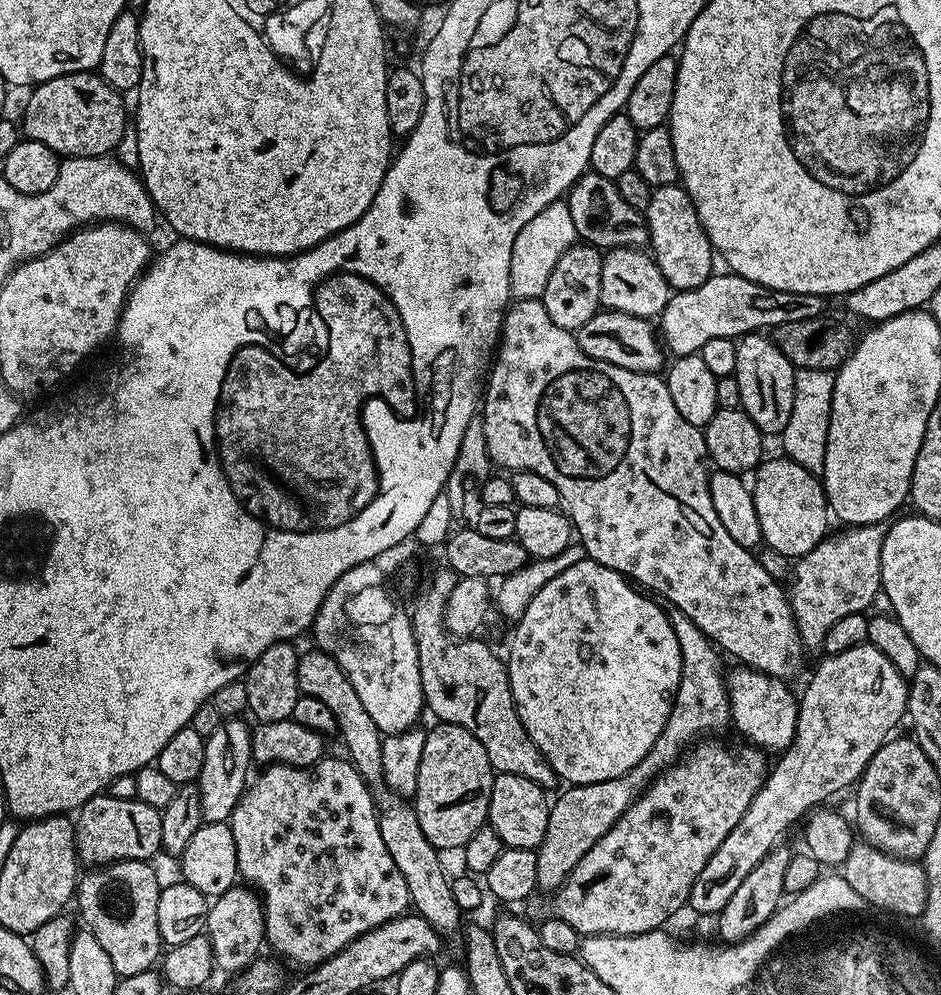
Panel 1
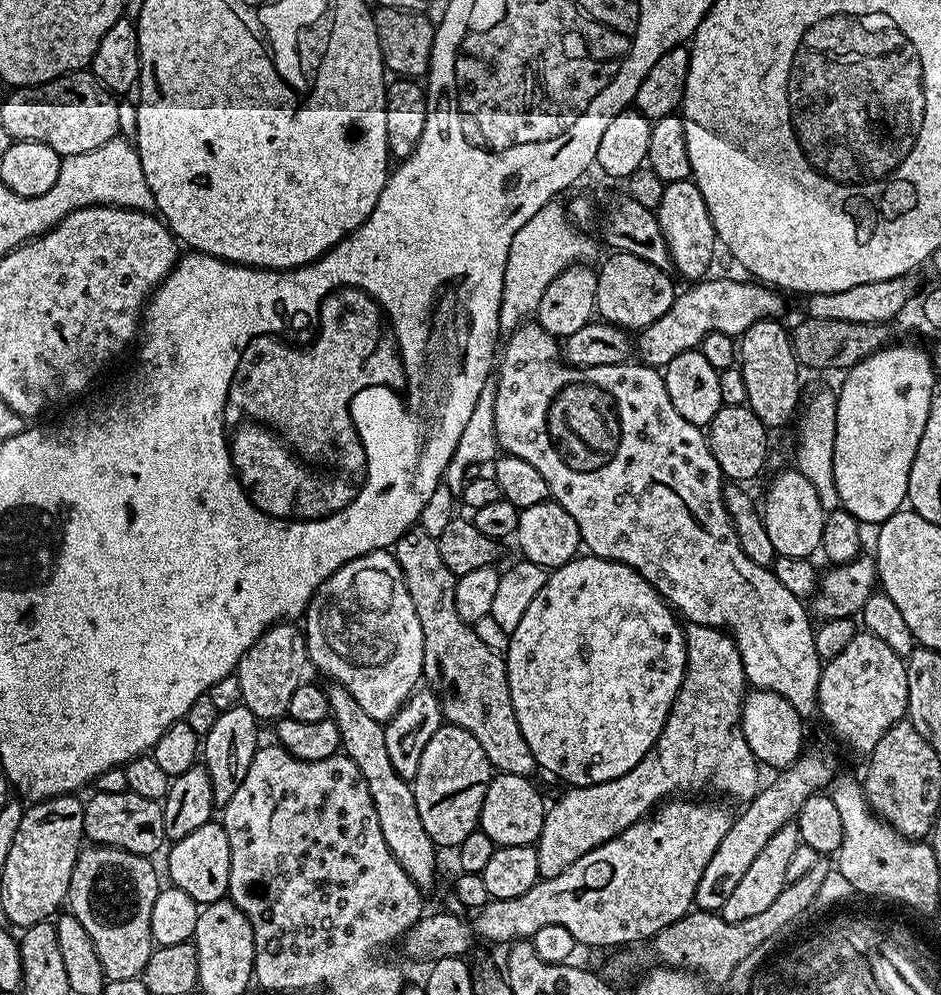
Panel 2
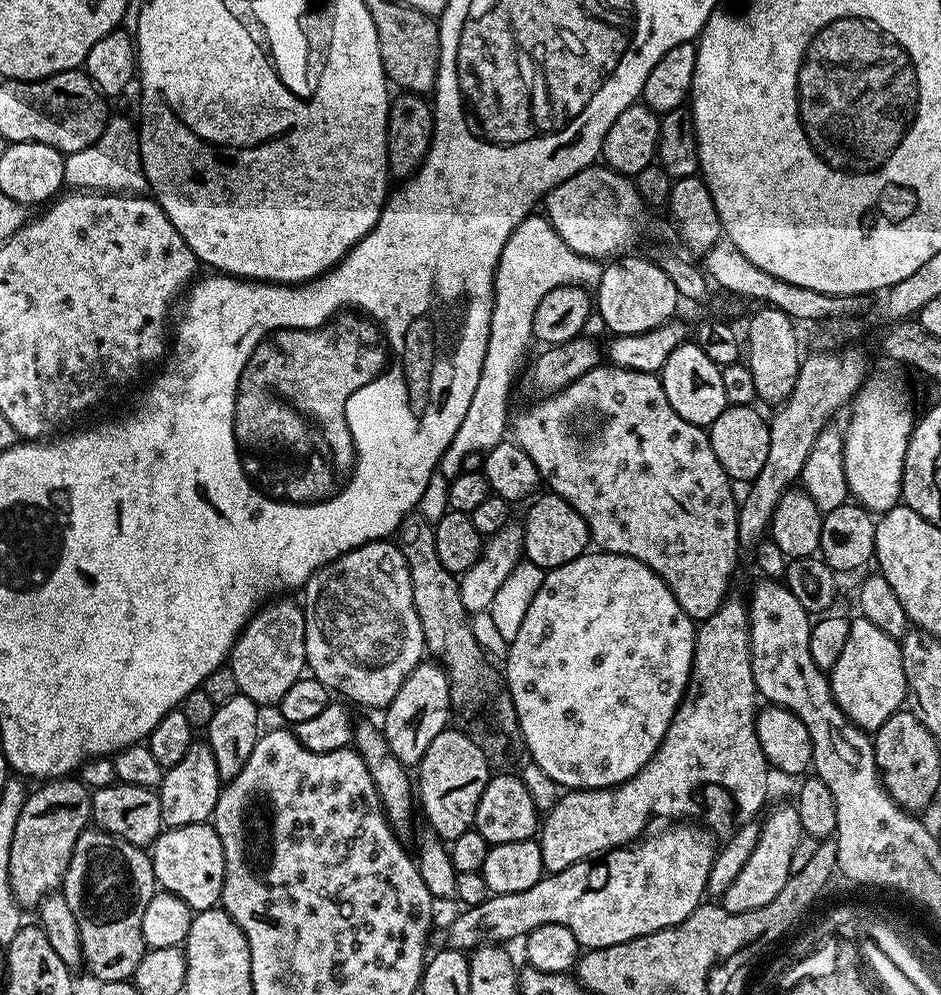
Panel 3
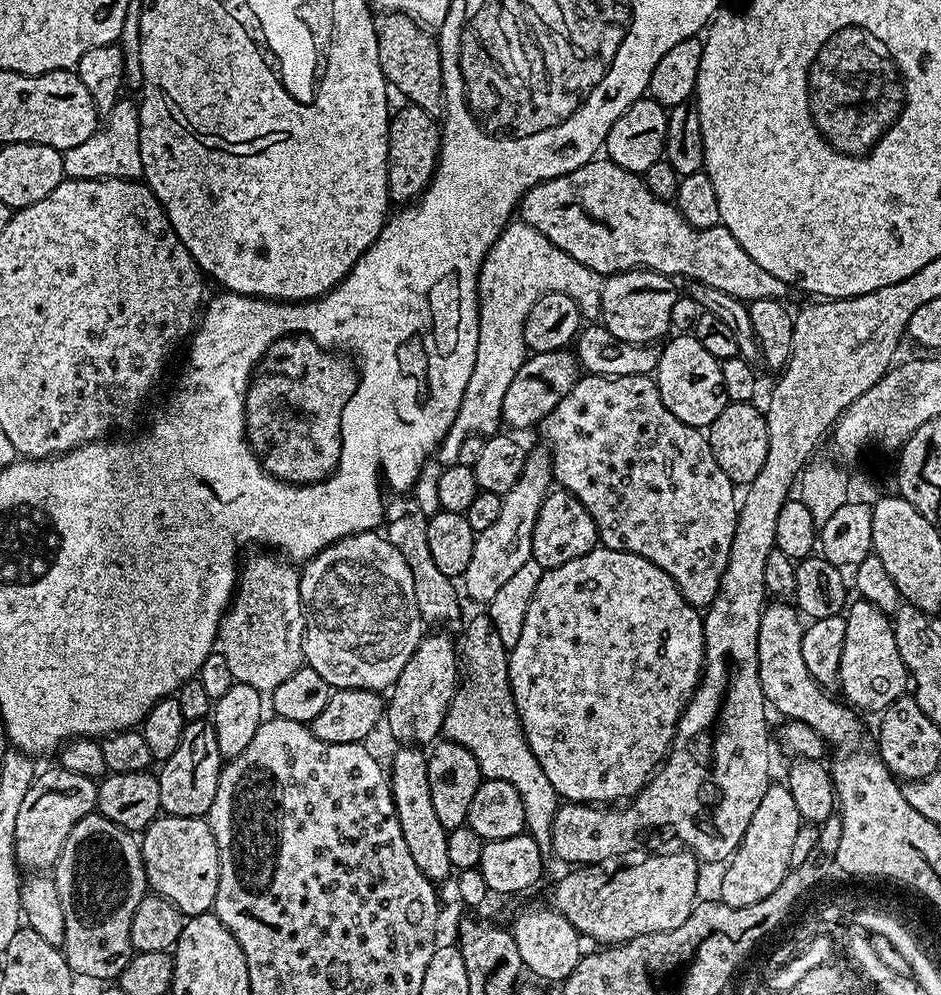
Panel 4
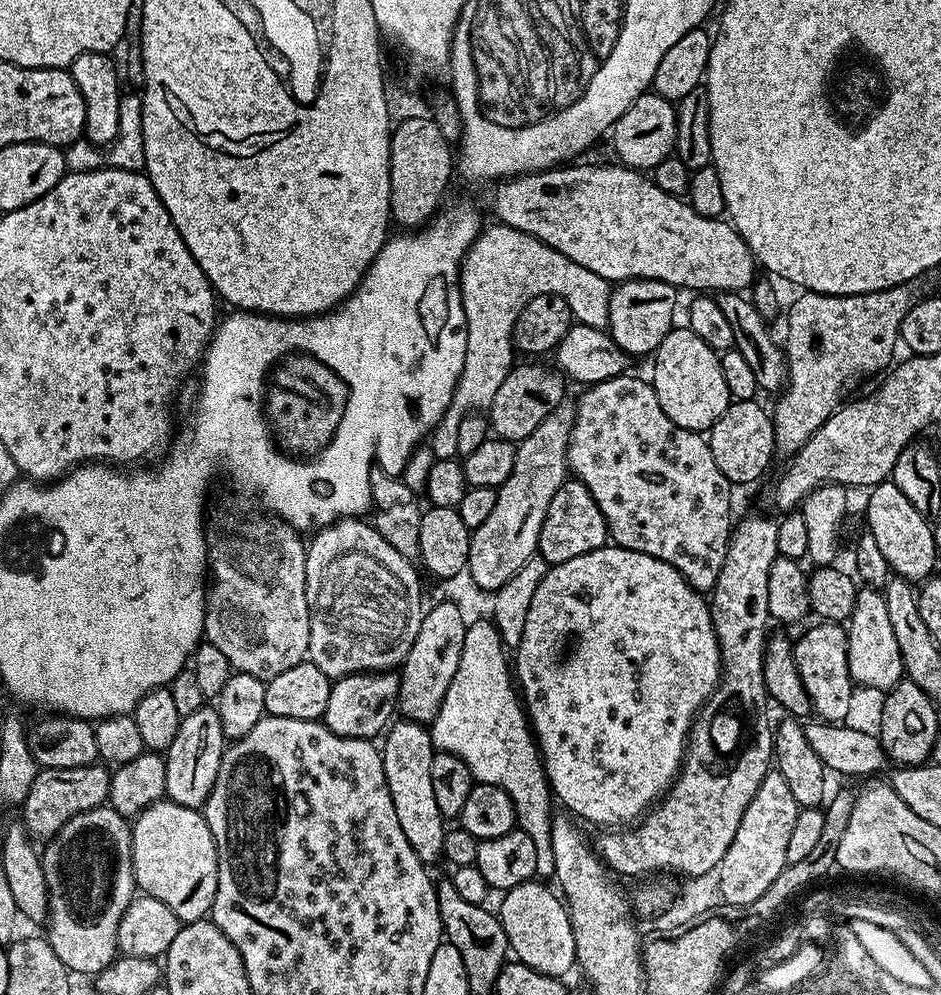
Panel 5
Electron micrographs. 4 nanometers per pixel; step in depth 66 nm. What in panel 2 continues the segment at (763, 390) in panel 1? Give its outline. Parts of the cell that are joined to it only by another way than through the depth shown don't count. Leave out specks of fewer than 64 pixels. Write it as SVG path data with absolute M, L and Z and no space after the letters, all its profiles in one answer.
M780 320L754 322L754 326L750 326L750 330L746 330L738 338L738 360L746 378L747 407L751 408L754 414L758 414L758 418L769 430L782 427L792 415L793 419L802 404L802 368L796 363L789 329L784 329L782 325Z

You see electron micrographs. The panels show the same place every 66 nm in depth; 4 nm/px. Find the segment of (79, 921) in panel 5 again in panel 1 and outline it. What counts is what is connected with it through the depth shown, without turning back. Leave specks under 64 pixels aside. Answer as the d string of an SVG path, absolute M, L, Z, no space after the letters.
M119 860L113 864L93 867L79 877L76 886L74 904L80 907L80 916L84 919L83 927L98 938L102 950L106 950L117 977L130 974L142 974L161 959L162 941L158 930L158 898L162 880L156 877L153 865L147 860Z

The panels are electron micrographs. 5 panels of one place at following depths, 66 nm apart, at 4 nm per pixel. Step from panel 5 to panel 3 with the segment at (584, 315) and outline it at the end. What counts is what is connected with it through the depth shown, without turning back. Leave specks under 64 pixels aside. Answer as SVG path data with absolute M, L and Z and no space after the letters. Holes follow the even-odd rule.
M533 214L524 219L523 224L516 227L515 234L502 246L502 254L498 258L496 277L492 287L492 313L490 314L490 340L486 342L486 358L482 366L482 375L478 377L478 386L474 389L474 398L470 398L470 406L466 410L466 418L462 418L462 426L458 426L458 434L450 442L450 446L442 454L440 467L433 472L430 482L426 482L426 490L422 490L422 498L418 505L421 516L430 521L442 519L448 511L449 478L465 471L468 459L477 452L483 454L498 446L506 438L510 428L510 412L508 416L508 395L512 392L512 382L524 351L528 348L528 340L532 336L534 310L550 290L558 290L558 286L577 285L585 290L594 290L604 273L604 264L599 261L588 261L582 254L570 250L562 238L550 226L548 217ZM528 228L536 228L536 236L524 236Z

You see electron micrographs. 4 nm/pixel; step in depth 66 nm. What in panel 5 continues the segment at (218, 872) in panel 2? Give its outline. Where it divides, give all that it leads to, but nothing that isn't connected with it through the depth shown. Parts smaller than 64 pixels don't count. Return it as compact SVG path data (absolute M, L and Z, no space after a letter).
M165 798L135 817L131 829L137 889L145 896L158 898L158 902L166 902L181 922L205 919L218 890L218 854L203 811Z

